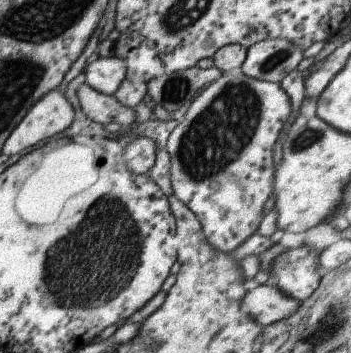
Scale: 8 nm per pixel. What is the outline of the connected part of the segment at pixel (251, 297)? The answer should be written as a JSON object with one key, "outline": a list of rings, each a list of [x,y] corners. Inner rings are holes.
{"outline":[[[259,284],[250,288],[243,299],[241,305],[245,313],[261,326],[276,322],[280,319],[287,319],[293,315],[301,301],[295,301],[287,295],[283,295],[274,284]]]}

